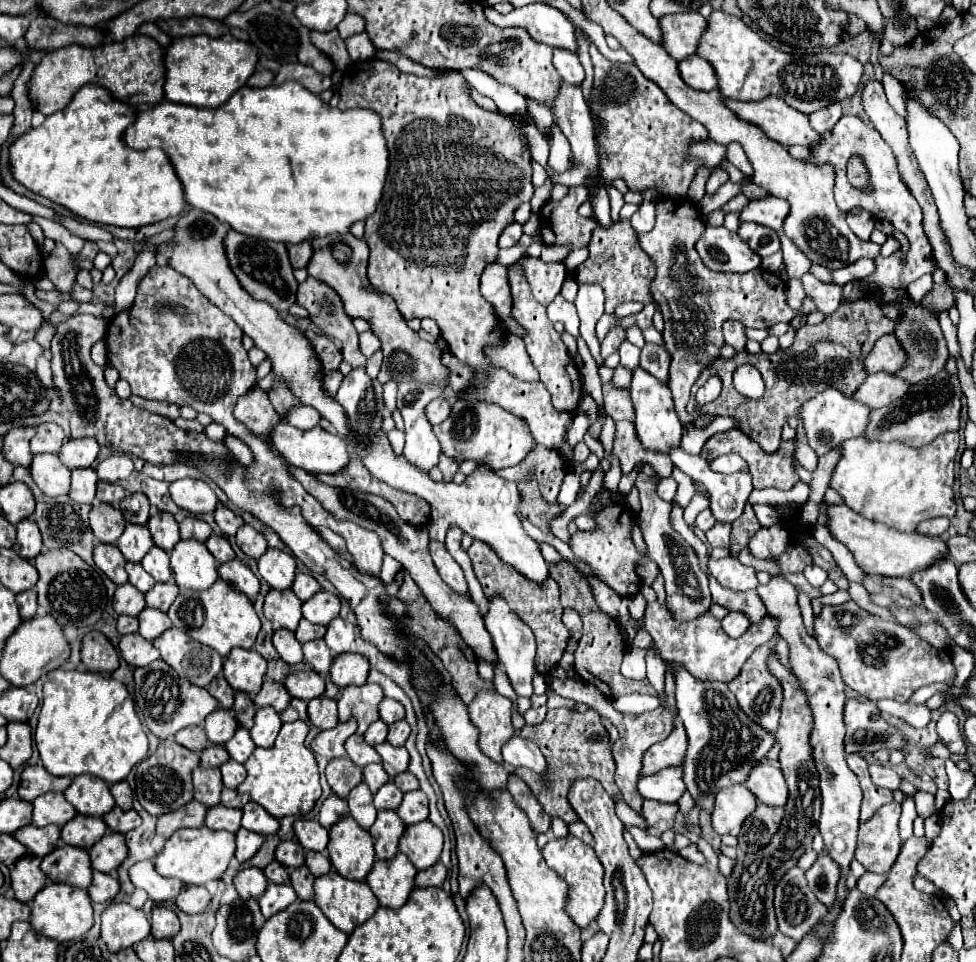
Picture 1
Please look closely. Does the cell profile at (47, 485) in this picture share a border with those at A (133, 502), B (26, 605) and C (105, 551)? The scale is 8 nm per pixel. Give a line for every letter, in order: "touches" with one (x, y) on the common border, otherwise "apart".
A: apart
B: apart
C: apart

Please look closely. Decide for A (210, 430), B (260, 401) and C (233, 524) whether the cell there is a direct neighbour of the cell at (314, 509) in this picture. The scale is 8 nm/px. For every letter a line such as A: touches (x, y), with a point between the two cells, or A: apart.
A: touches (221, 425)
B: touches (239, 420)
C: apart

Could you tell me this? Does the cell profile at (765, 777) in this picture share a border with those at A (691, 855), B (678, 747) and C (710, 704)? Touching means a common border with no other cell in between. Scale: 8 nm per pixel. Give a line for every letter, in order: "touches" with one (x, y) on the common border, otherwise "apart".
A: apart
B: apart
C: touches (753, 768)

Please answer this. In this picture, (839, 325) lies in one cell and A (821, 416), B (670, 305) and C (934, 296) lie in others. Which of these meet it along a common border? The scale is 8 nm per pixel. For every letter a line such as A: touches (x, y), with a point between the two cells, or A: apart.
A: touches (820, 392)
B: touches (708, 365)
C: apart

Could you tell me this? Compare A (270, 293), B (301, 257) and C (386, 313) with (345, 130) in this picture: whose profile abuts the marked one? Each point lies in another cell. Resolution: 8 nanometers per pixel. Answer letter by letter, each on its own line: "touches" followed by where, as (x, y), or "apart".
A: touches (257, 237)
B: touches (299, 242)
C: touches (330, 234)

